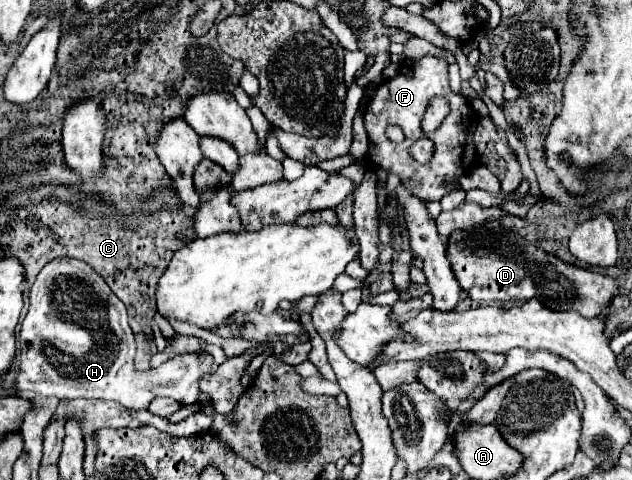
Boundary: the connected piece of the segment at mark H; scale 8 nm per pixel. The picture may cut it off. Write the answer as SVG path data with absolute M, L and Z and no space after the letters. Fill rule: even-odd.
M56 258L52 262L48 262L42 272L38 274L36 282L32 284L30 288L30 306L28 306L28 312L22 320L22 328L20 328L20 334L18 338L22 340L22 356L20 356L20 374L16 378L16 386L18 390L22 392L38 392L42 396L56 396L58 400L74 400L74 398L102 398L102 400L114 400L118 404L122 404L130 410L145 410L148 408L150 400L154 398L168 397L174 398L176 402L180 402L182 405L194 404L198 400L198 394L200 394L200 378L204 374L212 374L212 368L214 368L214 358L210 354L182 354L182 356L174 356L170 358L168 362L162 364L162 368L154 368L154 370L148 370L148 372L136 372L134 370L134 334L128 326L128 320L126 320L126 306L118 300L116 294L112 294L112 290L108 288L108 284L102 280L100 274L96 274L86 262L80 262L80 260L74 260L74 258Z

